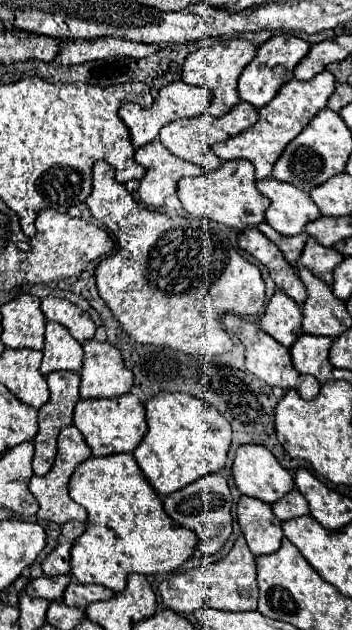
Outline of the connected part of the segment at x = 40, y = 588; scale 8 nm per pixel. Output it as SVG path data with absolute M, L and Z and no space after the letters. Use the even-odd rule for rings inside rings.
M61 574L61 576L41 576L41 578L35 578L27 584L27 592L31 592L31 596L37 596L37 598L45 598L49 602L53 600L61 600L63 596L63 590L67 588L67 584L71 582L71 576L67 574Z

